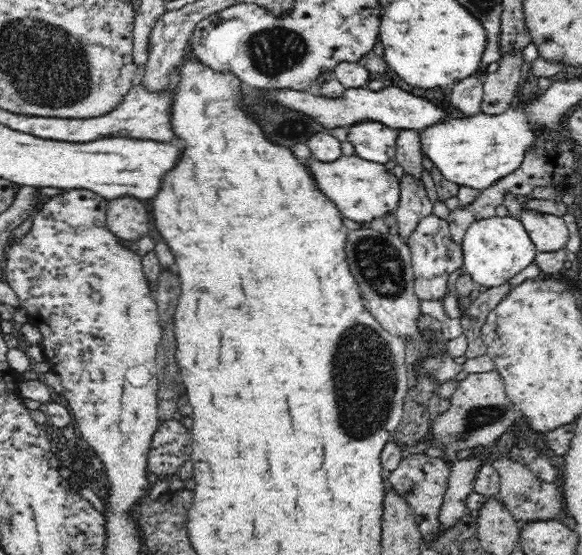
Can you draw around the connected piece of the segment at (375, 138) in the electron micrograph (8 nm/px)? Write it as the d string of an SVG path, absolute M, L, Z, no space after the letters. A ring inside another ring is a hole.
M377 120L357 122L347 131L347 140L356 149L354 155L377 164L385 165L395 158L396 139L397 130Z

